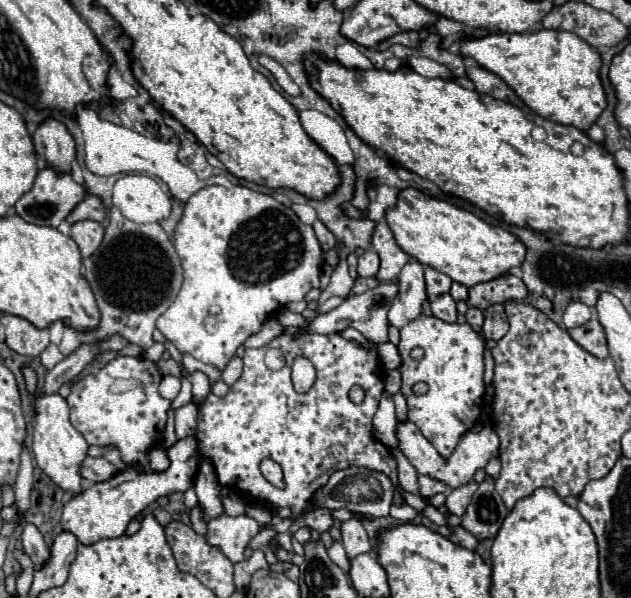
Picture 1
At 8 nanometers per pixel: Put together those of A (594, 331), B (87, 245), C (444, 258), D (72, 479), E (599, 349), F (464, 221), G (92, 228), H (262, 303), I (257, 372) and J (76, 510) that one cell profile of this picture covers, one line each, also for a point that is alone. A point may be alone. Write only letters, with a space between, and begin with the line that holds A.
A E
B G
C F
D
H
I
J

